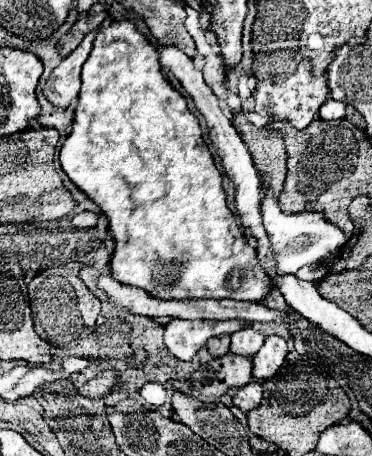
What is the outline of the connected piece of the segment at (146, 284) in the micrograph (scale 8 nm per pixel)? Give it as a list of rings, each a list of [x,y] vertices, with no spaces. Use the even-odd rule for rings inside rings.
[[[120,20],[120,22],[112,22],[108,26],[104,26],[92,46],[92,52],[86,60],[86,64],[82,66],[82,88],[80,88],[80,104],[76,108],[74,114],[74,124],[72,124],[72,132],[66,138],[64,146],[60,148],[60,164],[62,170],[66,172],[66,176],[92,200],[100,206],[100,210],[106,214],[108,218],[108,228],[114,236],[116,248],[110,260],[110,268],[112,268],[112,278],[128,284],[128,286],[136,286],[136,288],[144,288],[146,292],[150,292],[150,296],[158,296],[158,300],[200,300],[200,298],[234,298],[234,300],[252,300],[252,302],[260,302],[264,298],[268,298],[268,294],[272,292],[274,284],[272,278],[268,278],[268,274],[264,272],[264,266],[258,260],[256,250],[252,248],[250,240],[244,236],[244,232],[238,228],[234,214],[228,210],[226,206],[226,192],[222,188],[222,174],[220,170],[214,166],[214,160],[210,158],[210,150],[204,144],[202,138],[202,130],[200,130],[200,122],[198,118],[188,110],[186,98],[176,92],[170,82],[166,80],[166,76],[162,74],[160,62],[158,62],[158,54],[156,50],[150,46],[150,42],[146,40],[144,34],[140,34],[132,22],[128,20]]]

